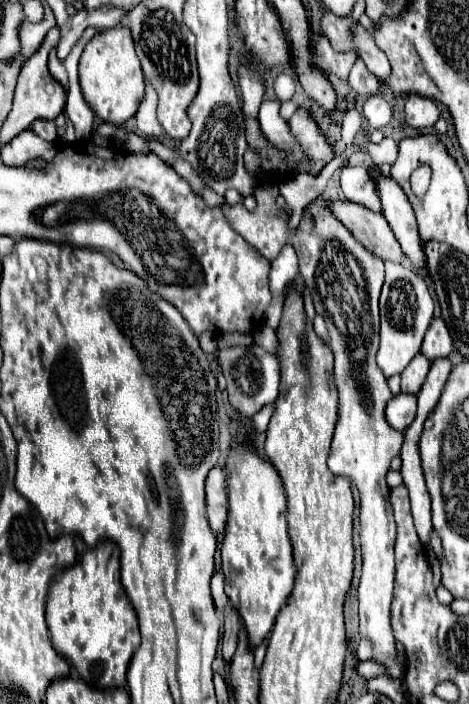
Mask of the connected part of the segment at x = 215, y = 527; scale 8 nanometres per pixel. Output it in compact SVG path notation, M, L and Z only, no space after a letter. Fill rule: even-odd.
M215 467L209 471L205 481L205 501L207 501L207 519L211 531L221 537L227 523L227 491L225 491L225 471Z

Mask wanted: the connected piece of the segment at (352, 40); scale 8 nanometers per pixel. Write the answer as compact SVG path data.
M325 11L321 17L321 31L331 41L333 49L339 53L355 53L379 81L387 79L391 73L389 59L375 45L375 39L361 23L349 19L339 19L331 11Z

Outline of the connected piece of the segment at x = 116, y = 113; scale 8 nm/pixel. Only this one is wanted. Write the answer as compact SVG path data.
M119 25L101 31L85 45L85 51L79 61L79 83L85 101L105 123L121 127L131 117L135 117L145 95L145 81L129 27Z

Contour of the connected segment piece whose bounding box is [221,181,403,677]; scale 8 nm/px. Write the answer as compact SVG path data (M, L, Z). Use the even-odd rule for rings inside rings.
M265 181L255 188L253 194L258 200L255 211L247 211L241 203L239 205L223 203L221 209L223 209L223 215L227 217L227 221L231 221L231 227L237 233L241 233L249 241L249 245L253 245L265 259L273 261L281 253L281 249L289 243L295 247L297 257L299 257L299 273L303 275L303 279L311 291L315 311L327 323L327 329L331 335L331 349L335 355L335 385L339 389L339 419L337 419L333 445L331 445L331 453L329 453L327 463L329 463L329 469L333 475L345 477L357 487L359 499L361 499L361 533L359 533L361 553L363 553L363 571L361 571L361 583L359 583L361 637L369 637L373 641L375 661L383 663L391 677L401 677L403 667L395 663L397 649L395 649L395 639L393 639L393 631L389 625L389 607L391 607L391 599L393 599L393 577L395 577L395 559L393 559L395 521L393 521L393 513L391 513L391 505L389 505L389 487L385 483L385 475L389 471L391 459L395 455L399 455L399 451L401 451L403 433L391 429L385 421L385 405L393 395L387 387L387 379L383 377L381 369L375 363L375 353L379 347L379 293L381 293L383 279L385 279L383 261L377 259L375 255L371 255L349 233L349 229L337 217L331 217L331 211L327 209L327 205L323 205L325 195L319 195L313 203L309 203L305 207L307 213L303 213L297 229L291 229L289 217L283 217L283 213L275 213L275 205L272 203L265 203L263 199L259 201L259 198L276 198L279 195L277 183Z

